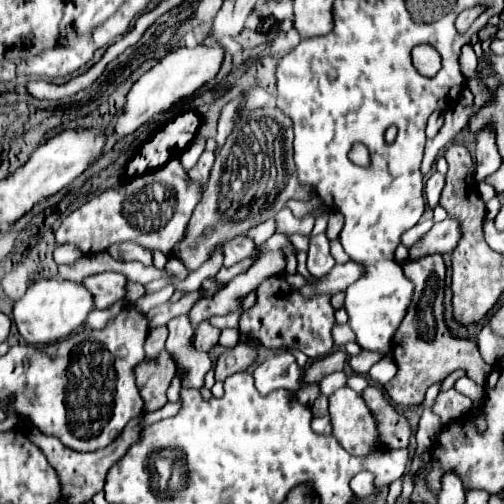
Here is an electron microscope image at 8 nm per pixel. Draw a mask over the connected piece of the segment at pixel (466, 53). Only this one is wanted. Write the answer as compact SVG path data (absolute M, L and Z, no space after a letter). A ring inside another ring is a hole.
M471 44L463 46L461 56L459 56L459 62L461 62L461 70L463 70L465 78L469 78L471 74L477 74L477 56L475 56Z

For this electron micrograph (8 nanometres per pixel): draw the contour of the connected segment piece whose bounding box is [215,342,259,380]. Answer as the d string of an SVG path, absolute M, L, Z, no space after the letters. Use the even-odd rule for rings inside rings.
M251 342L249 344L237 344L235 348L227 348L215 364L215 378L225 380L227 376L241 372L243 368L251 366L253 358L255 358L253 352L259 352L259 346L255 346Z

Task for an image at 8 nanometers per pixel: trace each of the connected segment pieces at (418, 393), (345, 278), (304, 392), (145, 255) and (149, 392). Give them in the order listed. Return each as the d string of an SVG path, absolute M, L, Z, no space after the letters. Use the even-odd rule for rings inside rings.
M427 254L415 262L405 264L403 272L415 284L415 300L407 316L403 318L399 330L393 336L393 354L395 354L395 364L399 372L389 384L385 384L385 390L391 396L391 400L401 406L421 404L427 388L435 382L443 382L449 374L455 372L453 368L461 364L463 368L457 368L457 370L465 370L467 378L471 378L477 386L483 386L491 372L491 366L483 362L477 342L473 342L471 338L453 334L449 326L445 324L445 304L443 304L445 262L443 262L443 256Z
M345 262L345 264L335 264L331 274L319 278L317 286L305 286L301 288L303 294L311 296L311 294L321 294L321 292L329 292L329 294L335 294L339 290L345 290L349 284L353 284L357 278L363 276L363 270L365 266L359 264L359 262Z
M311 384L303 388L297 393L298 401L301 404L312 405L317 397L320 395L320 388L318 384Z
M119 242L115 246L109 246L107 252L111 254L111 258L121 260L121 262L131 262L137 260L143 266L151 266L151 252L147 252L147 248L135 244L135 242Z
M163 350L155 358L139 364L139 370L135 372L141 398L145 400L145 410L159 410L167 402L165 390L169 388L169 382L175 374L175 362L171 354Z

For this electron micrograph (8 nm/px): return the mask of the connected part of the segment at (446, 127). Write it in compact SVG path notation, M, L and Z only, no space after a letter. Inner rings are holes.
M453 106L451 110L445 112L445 124L439 130L439 134L433 140L427 140L427 148L425 148L425 158L421 164L421 172L427 174L437 158L437 154L467 126L467 120L471 116L471 108L457 108Z

